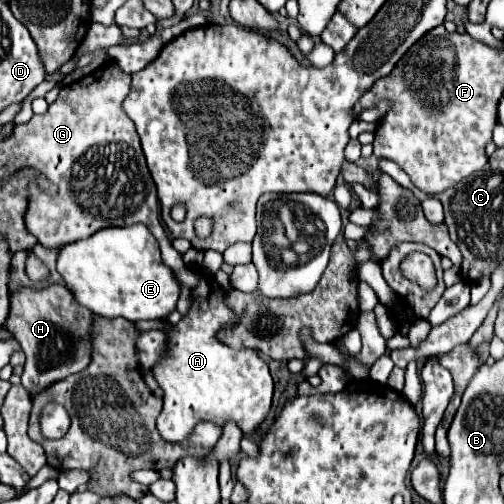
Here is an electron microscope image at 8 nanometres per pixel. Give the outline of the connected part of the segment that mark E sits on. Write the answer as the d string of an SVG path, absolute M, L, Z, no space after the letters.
M143 223L107 227L83 241L61 247L57 271L75 299L101 317L125 317L129 321L167 319L175 309L181 285L161 261L159 245Z

